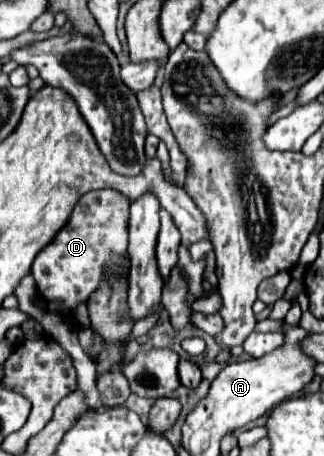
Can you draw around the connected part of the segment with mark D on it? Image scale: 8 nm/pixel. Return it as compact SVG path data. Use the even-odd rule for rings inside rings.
M94 190L84 194L54 240L34 258L32 276L40 296L46 300L66 300L66 308L74 310L98 288L102 280L102 264L106 264L110 252L126 252L126 246L128 198L114 190Z

